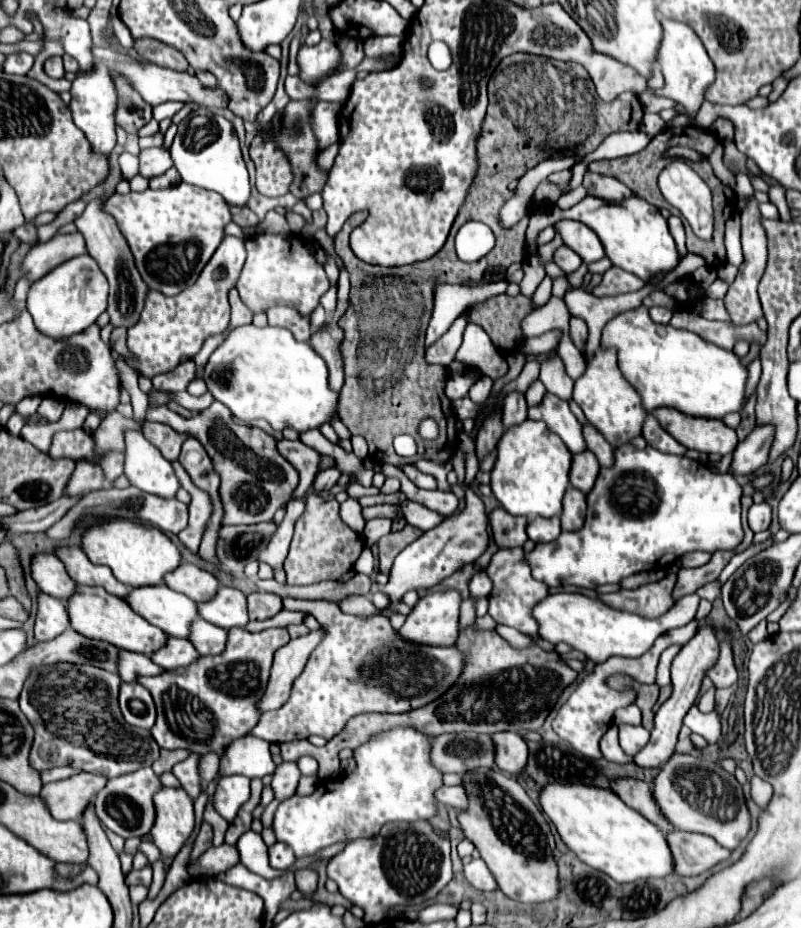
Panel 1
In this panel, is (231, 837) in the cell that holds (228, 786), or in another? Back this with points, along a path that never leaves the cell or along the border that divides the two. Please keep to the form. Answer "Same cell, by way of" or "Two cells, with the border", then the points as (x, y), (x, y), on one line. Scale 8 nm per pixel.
Two cells, with the border (229, 824), (234, 821), (242, 805), (245, 805), (246, 801), (250, 798), (251, 780)

